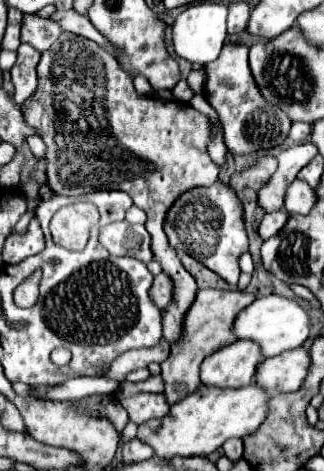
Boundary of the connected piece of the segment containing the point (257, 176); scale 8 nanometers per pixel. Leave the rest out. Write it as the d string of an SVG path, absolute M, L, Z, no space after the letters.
M264 156L252 168L232 174L229 185L235 192L240 192L244 186L260 190L260 188L264 188L268 184L268 180L276 172L277 166L278 162L274 156Z

